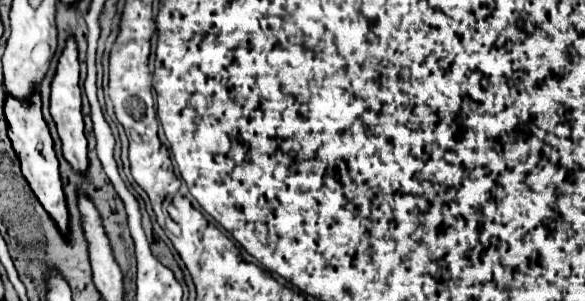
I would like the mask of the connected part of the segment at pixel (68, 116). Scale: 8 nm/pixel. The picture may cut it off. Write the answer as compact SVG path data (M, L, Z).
M72 36L66 38L64 50L58 58L56 74L52 80L52 94L50 94L50 114L58 126L58 134L62 140L64 158L70 162L72 170L86 172L88 170L88 148L84 138L84 122L82 122L82 104L80 104L80 86L78 86L78 46Z

